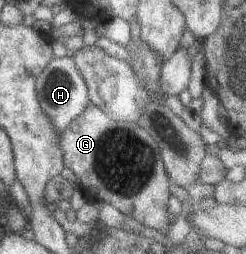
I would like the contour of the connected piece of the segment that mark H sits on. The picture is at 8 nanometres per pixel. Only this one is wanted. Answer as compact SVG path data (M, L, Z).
M71 57L52 58L36 76L35 89L40 109L47 115L51 125L59 134L89 104L87 87Z

